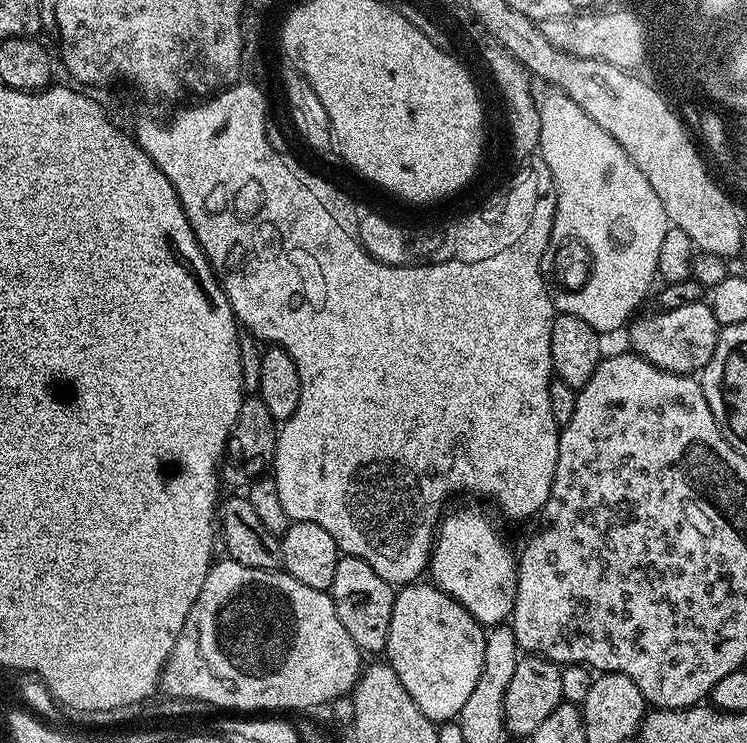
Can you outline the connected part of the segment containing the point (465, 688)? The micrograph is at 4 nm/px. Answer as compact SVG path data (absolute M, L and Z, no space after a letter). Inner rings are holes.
M413 582L403 585L394 598L394 614L390 614L390 634L386 638L386 663L398 674L406 694L418 702L418 710L434 722L452 722L459 717L466 698L482 674L482 658L486 650L485 625L479 624L454 598L431 582Z

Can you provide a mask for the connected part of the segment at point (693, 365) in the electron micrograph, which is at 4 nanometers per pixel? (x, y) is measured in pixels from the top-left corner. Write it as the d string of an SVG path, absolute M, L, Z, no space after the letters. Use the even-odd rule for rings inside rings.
M701 302L690 306L678 306L674 310L656 310L653 316L637 315L627 329L631 351L646 362L679 376L692 376L703 372L706 362L714 354L714 346L720 337L721 324Z

